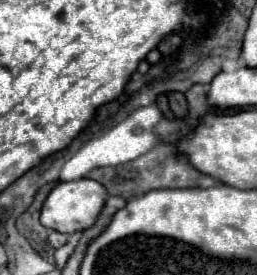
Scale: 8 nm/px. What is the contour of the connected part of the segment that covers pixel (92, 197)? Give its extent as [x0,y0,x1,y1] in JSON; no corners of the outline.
[41,178,105,234]

